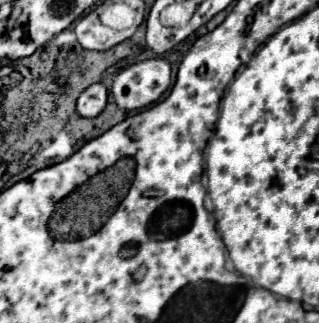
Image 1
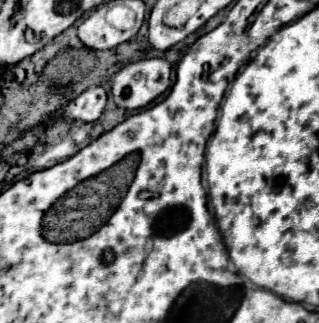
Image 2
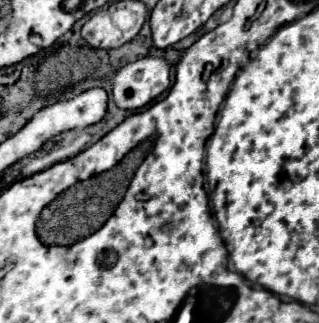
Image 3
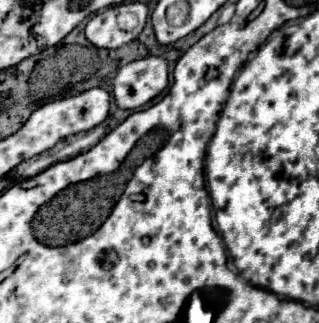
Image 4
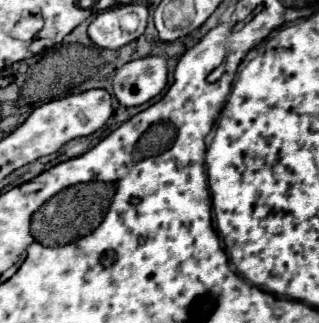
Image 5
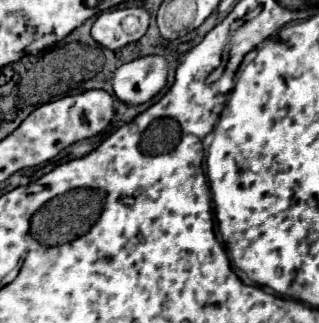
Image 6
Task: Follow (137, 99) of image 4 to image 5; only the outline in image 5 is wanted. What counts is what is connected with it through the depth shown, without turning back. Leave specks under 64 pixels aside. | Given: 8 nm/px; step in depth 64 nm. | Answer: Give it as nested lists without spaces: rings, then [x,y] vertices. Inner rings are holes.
[[[146,56],[124,64],[112,78],[114,96],[122,106],[140,106],[166,88],[166,58]]]

